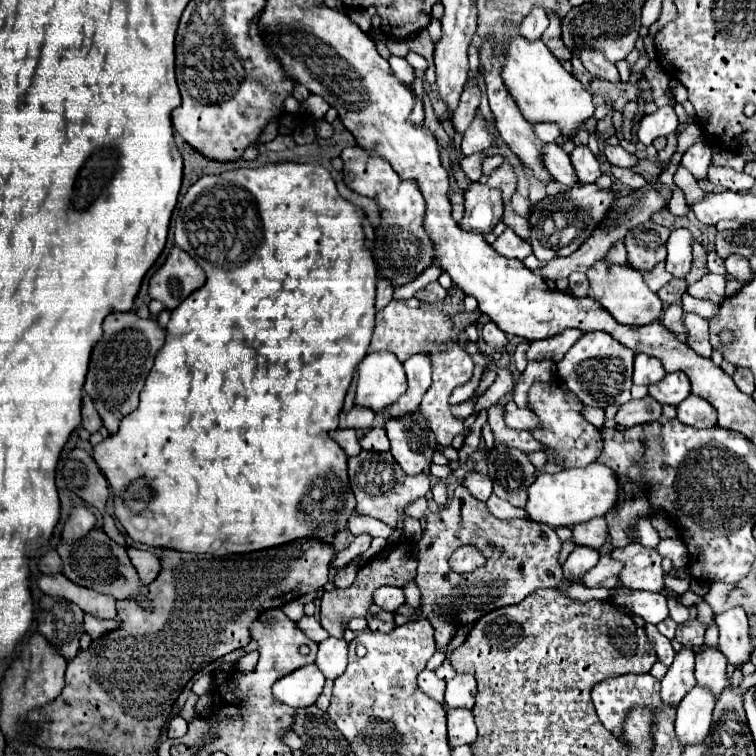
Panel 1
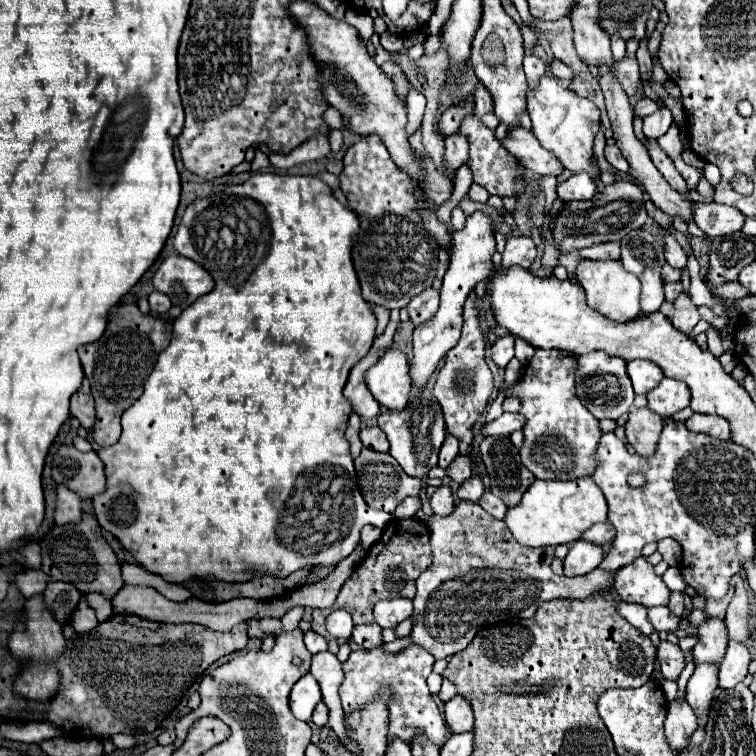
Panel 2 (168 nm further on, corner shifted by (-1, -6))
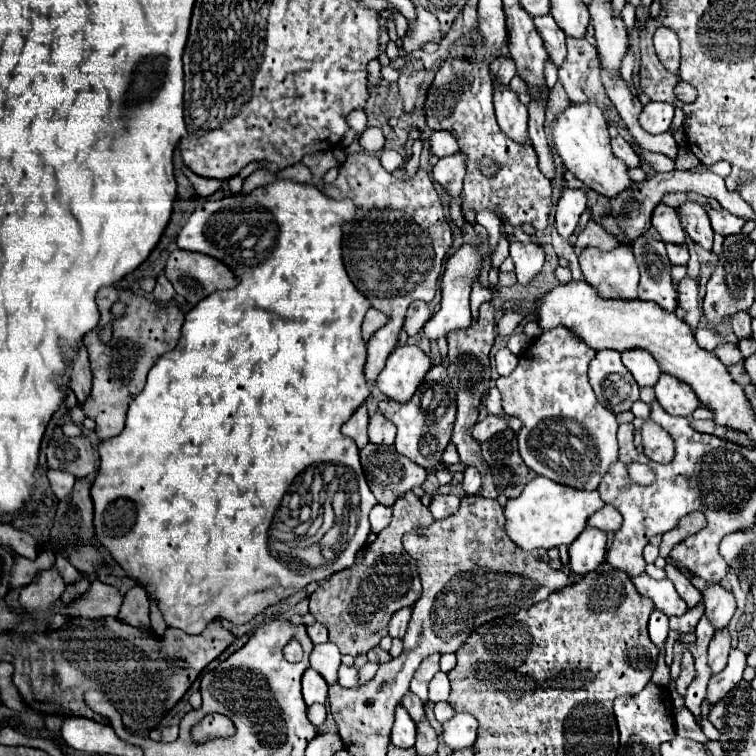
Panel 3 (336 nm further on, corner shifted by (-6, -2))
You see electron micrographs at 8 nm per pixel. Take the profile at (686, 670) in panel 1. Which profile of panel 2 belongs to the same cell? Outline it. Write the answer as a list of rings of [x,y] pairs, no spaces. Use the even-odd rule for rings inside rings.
[[[685,700],[671,702],[665,720],[665,736],[669,740],[669,748],[675,748],[675,752],[683,752],[695,730],[697,730],[697,716],[689,708],[689,704]]]

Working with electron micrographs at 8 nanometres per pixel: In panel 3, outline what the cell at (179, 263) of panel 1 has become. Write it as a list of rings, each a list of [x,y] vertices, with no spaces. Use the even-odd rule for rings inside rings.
[[[174,250],[170,254],[164,274],[172,282],[176,294],[190,304],[198,304],[216,290],[232,288],[236,282],[234,274],[222,262],[186,250]]]

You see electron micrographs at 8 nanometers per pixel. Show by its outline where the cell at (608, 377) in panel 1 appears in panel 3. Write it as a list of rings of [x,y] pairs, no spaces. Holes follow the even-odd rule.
[[[614,350],[596,352],[590,362],[588,378],[598,402],[612,412],[630,410],[638,400],[638,384],[622,364],[620,354]]]

